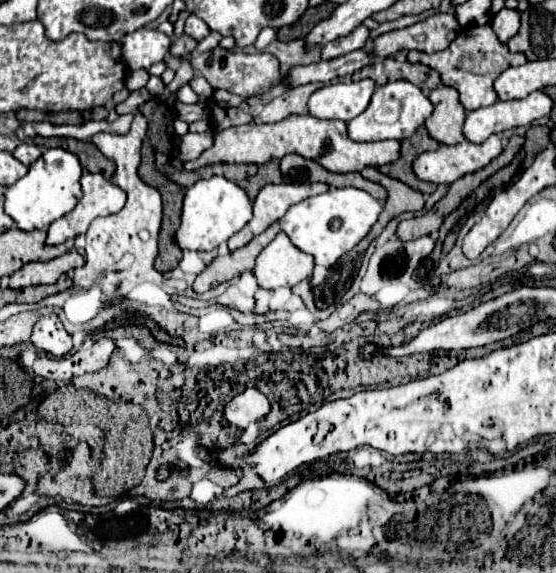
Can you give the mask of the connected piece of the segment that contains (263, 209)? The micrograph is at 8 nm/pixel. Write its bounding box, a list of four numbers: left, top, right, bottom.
[228,183,328,251]

